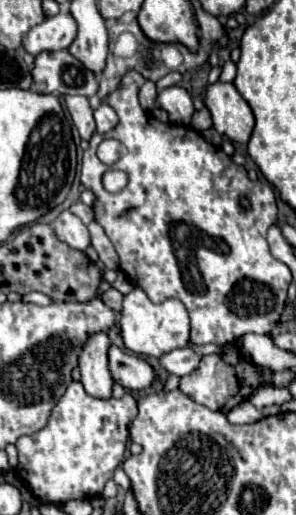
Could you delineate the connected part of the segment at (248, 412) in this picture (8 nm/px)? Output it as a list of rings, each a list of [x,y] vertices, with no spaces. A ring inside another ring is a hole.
[[[242,402],[240,406],[236,406],[230,414],[228,414],[228,420],[232,424],[250,424],[250,422],[258,422],[262,420],[264,414],[260,410],[256,410],[250,402]]]

